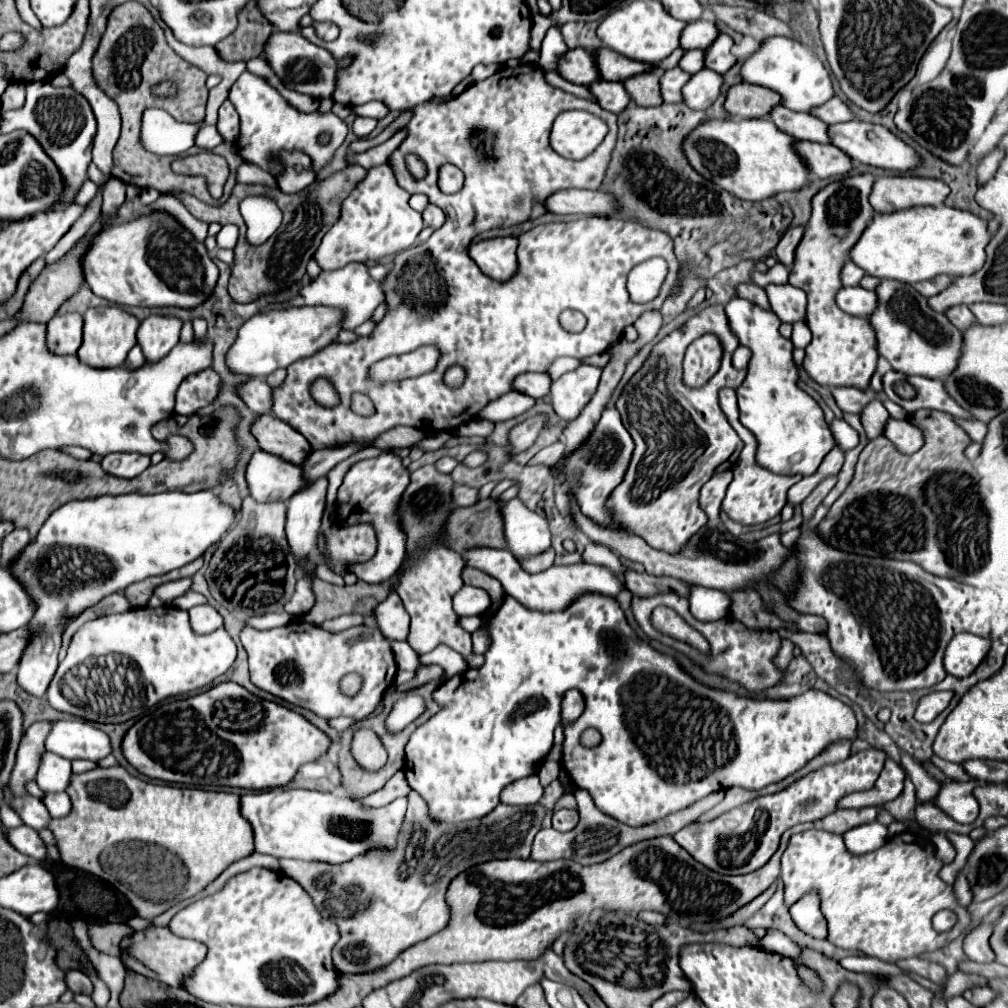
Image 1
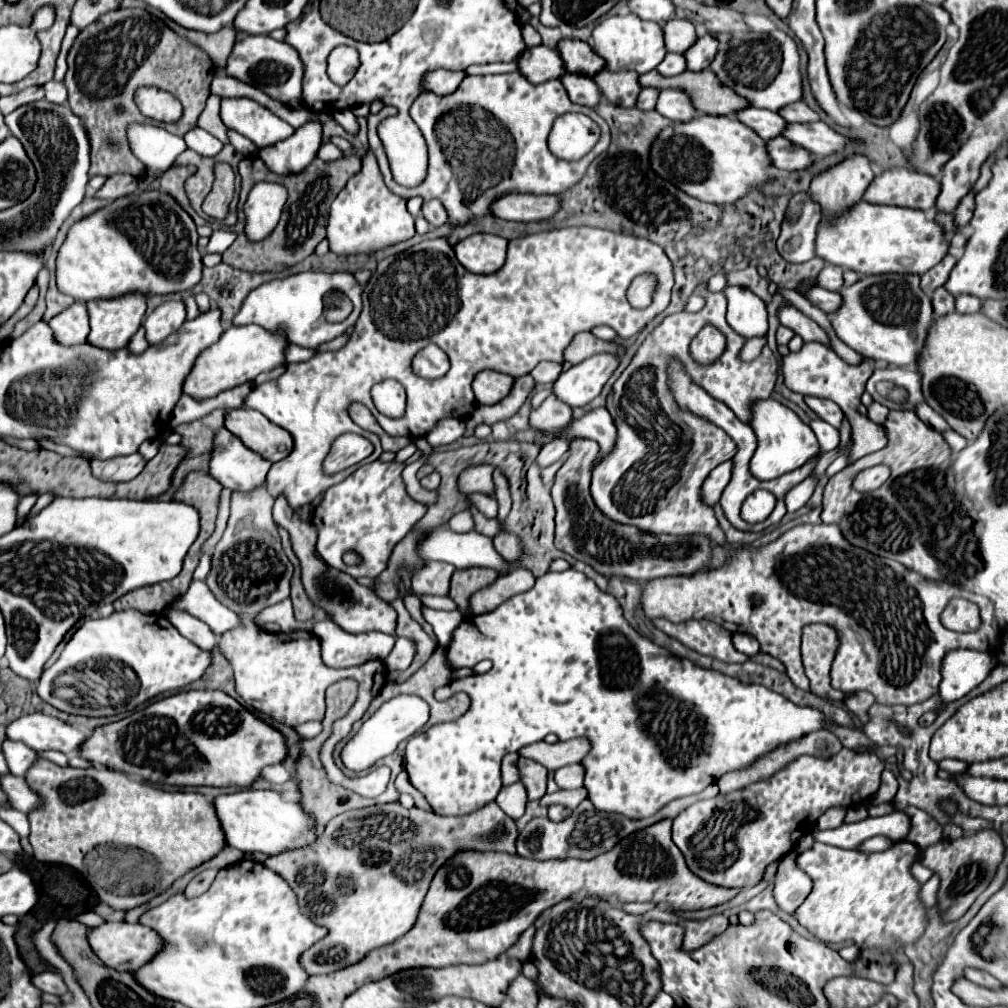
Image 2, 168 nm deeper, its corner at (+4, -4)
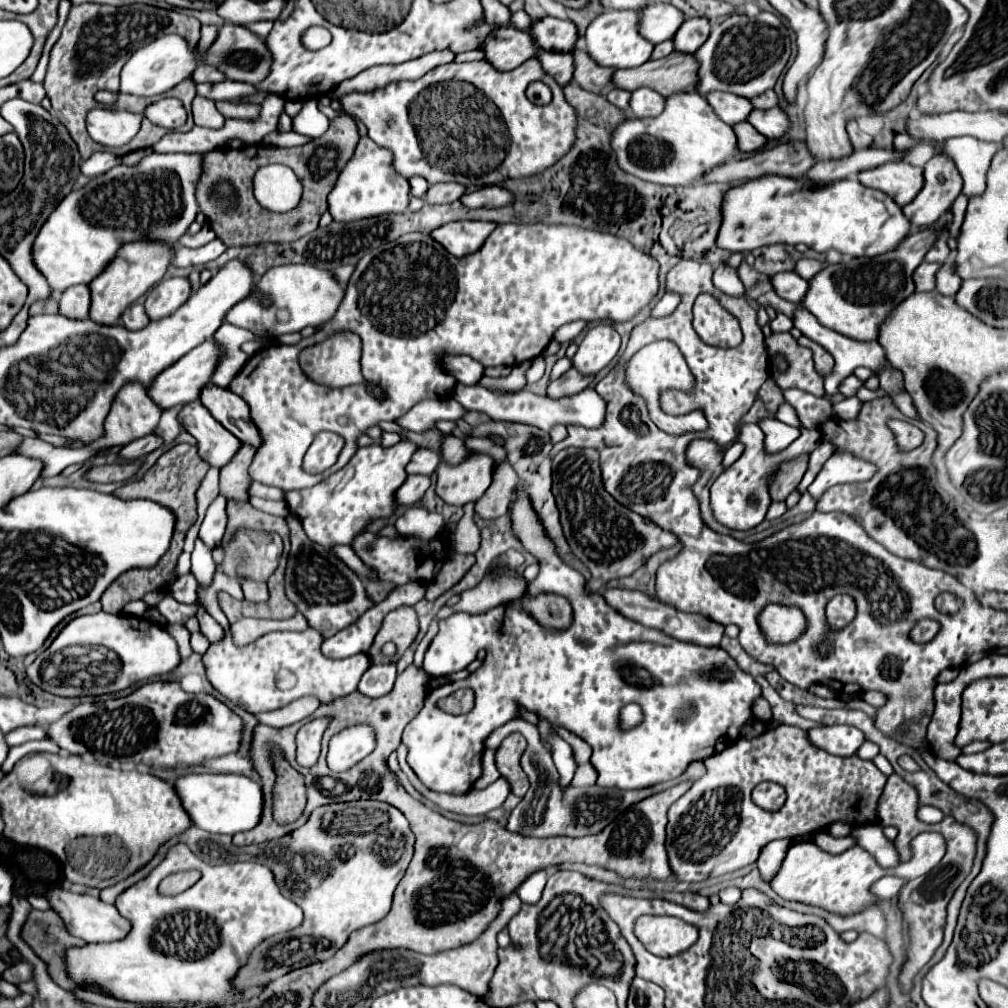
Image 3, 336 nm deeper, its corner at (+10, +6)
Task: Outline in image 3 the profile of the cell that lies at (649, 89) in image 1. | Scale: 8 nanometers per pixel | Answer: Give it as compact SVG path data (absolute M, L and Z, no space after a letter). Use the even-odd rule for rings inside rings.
M574 50L574 82L588 92L602 92L614 74L614 68L598 66L584 50Z

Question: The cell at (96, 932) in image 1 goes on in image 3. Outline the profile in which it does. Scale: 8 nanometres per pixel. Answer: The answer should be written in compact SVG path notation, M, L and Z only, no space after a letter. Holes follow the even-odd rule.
M32 910L22 926L20 936L36 952L36 956L40 956L46 962L48 974L58 986L62 986L64 990L76 988L74 982L70 982L68 974L64 972L62 952L68 946L82 946L86 942L72 936L66 930L62 918L54 914L54 910L44 910L44 912Z

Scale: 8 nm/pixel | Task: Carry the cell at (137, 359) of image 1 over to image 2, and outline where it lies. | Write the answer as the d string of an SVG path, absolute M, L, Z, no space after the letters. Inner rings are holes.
M142 328L136 332L136 336L132 336L128 348L132 350L132 354L142 354L144 348L148 348L148 342L146 342L146 338L144 338L144 330L142 330Z

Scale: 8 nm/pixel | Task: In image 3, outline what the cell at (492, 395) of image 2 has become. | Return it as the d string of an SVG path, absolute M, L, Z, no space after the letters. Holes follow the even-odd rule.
M446 354L440 362L442 370L452 374L456 378L456 382L460 384L478 384L478 380L482 378L484 366L480 362L474 362L470 356L450 356Z

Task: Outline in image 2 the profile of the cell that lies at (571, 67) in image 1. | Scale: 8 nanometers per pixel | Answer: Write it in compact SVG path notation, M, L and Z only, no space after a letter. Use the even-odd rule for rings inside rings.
M536 46L524 50L524 56L520 56L518 66L520 74L524 74L532 84L558 80L566 74L564 60L556 50L550 50L548 46Z

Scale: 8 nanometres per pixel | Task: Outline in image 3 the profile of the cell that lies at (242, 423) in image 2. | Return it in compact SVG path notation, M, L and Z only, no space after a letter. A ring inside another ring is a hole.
M210 382L200 390L200 402L240 442L246 442L254 448L260 446L262 438L258 430L254 430L254 424L250 422L250 408L246 408L246 402L240 396Z

